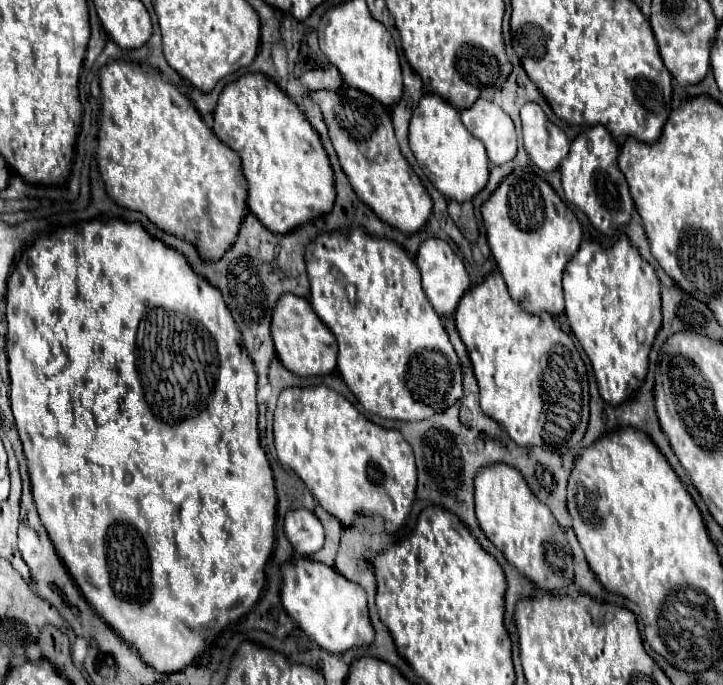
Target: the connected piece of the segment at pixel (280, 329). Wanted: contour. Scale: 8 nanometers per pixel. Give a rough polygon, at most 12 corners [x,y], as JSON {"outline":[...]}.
{"outline":[[297,295],[271,319],[279,361],[295,375],[335,371],[335,337]]}

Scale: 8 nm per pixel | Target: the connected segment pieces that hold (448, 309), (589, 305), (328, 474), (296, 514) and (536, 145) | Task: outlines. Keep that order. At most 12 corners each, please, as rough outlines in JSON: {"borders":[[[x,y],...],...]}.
{"borders":[[[439,237],[421,243],[415,263],[437,315],[455,313],[471,279]],[[625,235],[565,267],[571,331],[601,397],[641,387],[661,327],[655,269]],[[317,385],[281,391],[277,457],[343,525],[405,523],[399,431]],[[309,509],[285,515],[285,535],[301,557],[323,547],[323,525]],[[537,103],[521,107],[525,151],[547,173],[569,151],[567,135]]]}

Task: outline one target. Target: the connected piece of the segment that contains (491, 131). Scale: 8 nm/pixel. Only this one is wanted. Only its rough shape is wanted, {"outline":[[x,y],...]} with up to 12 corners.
{"outline":[[477,99],[463,125],[485,143],[493,165],[517,153],[511,117]]}

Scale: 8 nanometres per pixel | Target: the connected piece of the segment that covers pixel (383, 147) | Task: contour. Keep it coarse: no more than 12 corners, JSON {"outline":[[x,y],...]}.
{"outline":[[349,85],[307,95],[355,193],[409,235],[433,205],[389,109]]}

